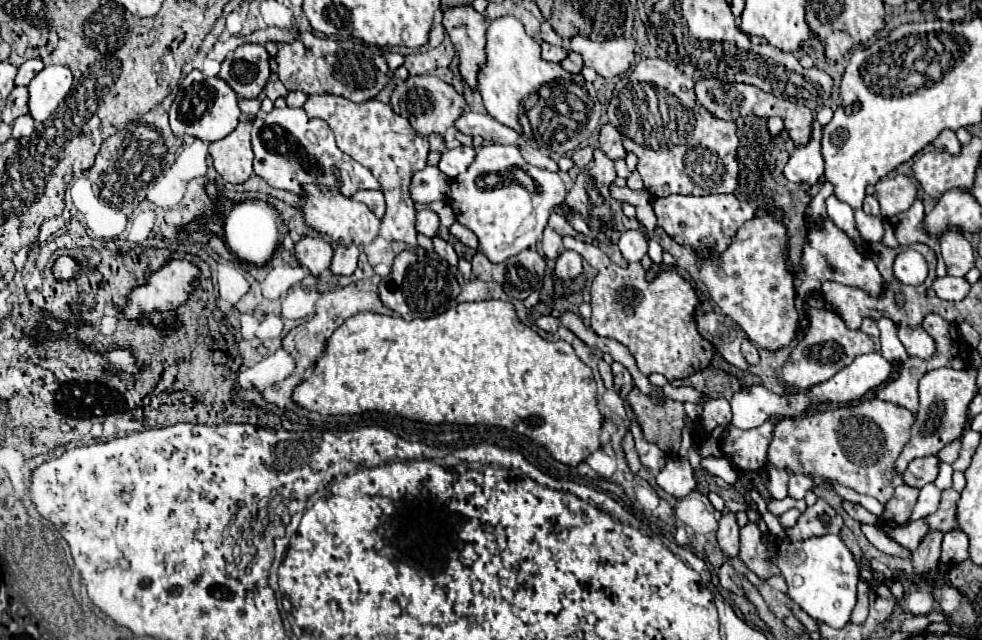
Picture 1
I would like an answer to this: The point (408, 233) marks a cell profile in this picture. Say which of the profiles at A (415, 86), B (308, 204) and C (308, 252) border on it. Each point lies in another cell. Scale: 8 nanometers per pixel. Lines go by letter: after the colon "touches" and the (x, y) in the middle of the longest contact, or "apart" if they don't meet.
A: touches (408, 121)
B: touches (378, 227)
C: apart

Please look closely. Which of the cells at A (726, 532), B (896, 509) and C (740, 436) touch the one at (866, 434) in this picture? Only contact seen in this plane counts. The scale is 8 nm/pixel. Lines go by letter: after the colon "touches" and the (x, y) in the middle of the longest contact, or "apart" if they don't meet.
A: apart
B: touches (890, 497)
C: touches (770, 443)

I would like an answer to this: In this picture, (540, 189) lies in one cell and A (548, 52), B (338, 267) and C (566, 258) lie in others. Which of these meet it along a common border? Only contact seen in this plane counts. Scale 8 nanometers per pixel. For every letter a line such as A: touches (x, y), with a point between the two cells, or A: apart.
A: apart
B: apart
C: apart

